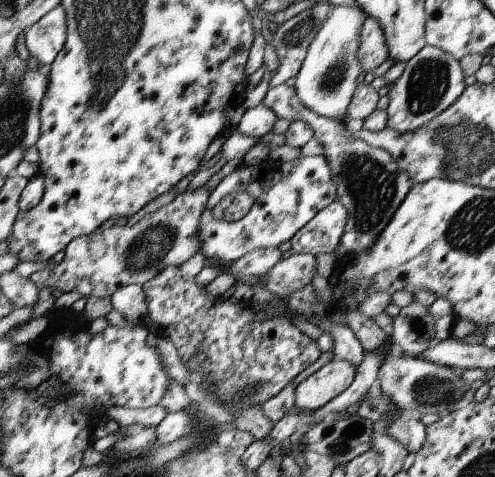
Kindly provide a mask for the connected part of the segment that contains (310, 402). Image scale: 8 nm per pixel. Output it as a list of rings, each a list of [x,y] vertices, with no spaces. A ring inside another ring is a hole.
[[[331,360],[317,372],[307,376],[295,386],[295,406],[301,410],[319,410],[343,390],[349,388],[357,374],[357,368],[347,360]]]

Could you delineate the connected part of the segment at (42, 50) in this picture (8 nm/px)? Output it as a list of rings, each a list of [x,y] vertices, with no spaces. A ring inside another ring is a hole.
[[[59,4],[43,18],[39,18],[29,30],[25,32],[25,46],[29,56],[33,56],[39,66],[53,64],[55,56],[61,52],[67,38],[67,20],[63,6]]]

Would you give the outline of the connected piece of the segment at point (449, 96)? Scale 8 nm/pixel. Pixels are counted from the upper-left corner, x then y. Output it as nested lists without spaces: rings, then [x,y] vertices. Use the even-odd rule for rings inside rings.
[[[425,46],[421,48],[407,64],[401,76],[391,84],[387,96],[387,128],[397,130],[399,134],[415,132],[417,128],[429,124],[437,114],[447,110],[467,88],[465,78],[459,68],[459,60],[451,54],[445,54],[441,48]]]

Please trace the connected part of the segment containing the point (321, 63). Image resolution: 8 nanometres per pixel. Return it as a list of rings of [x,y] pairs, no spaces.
[[[357,4],[353,8],[335,6],[327,16],[321,18],[319,32],[309,44],[299,74],[295,76],[293,88],[299,102],[323,118],[345,122],[347,106],[357,88],[355,80],[361,74],[359,60],[357,60],[357,46],[359,46],[359,30],[365,18],[367,14]]]

